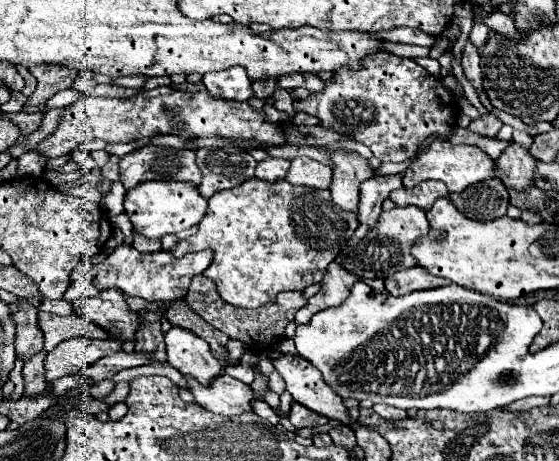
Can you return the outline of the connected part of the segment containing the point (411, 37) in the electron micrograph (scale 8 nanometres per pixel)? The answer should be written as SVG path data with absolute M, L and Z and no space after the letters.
M390 29L386 33L376 33L376 37L384 39L384 41L392 41L392 43L408 43L408 45L426 45L432 47L436 43L436 37L418 29Z

